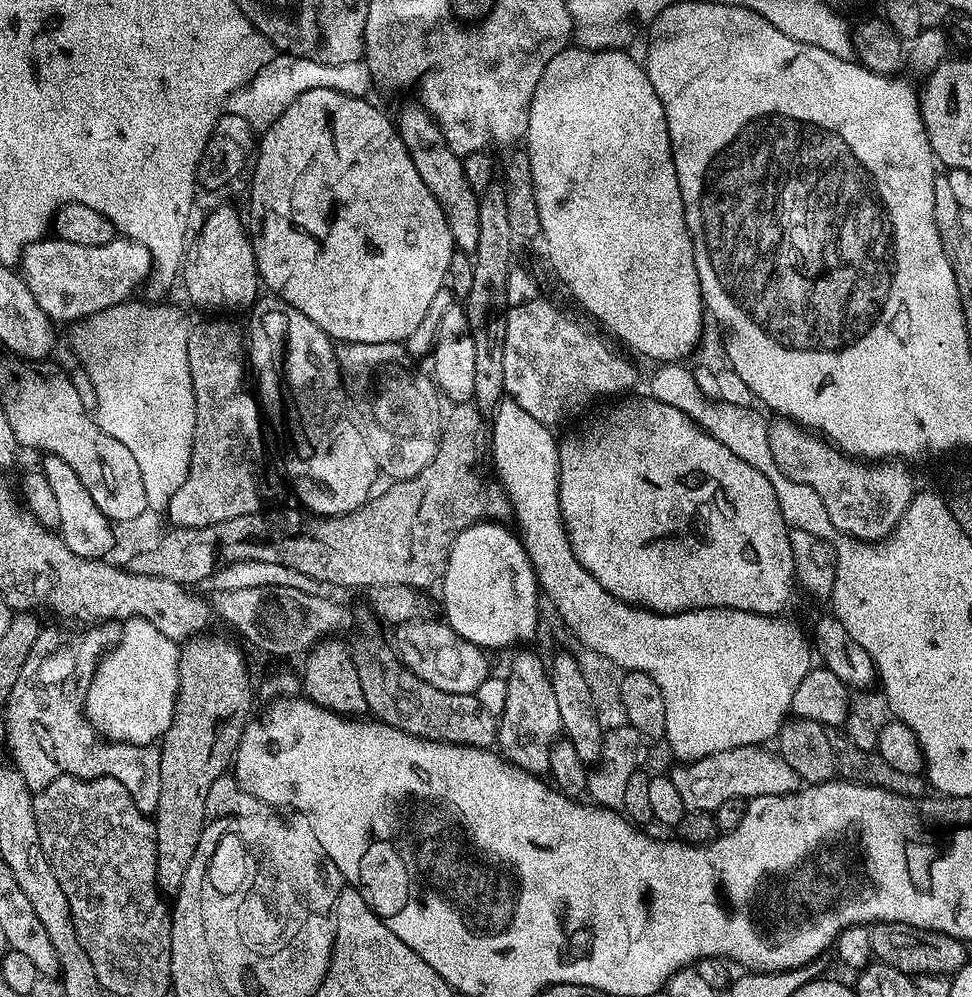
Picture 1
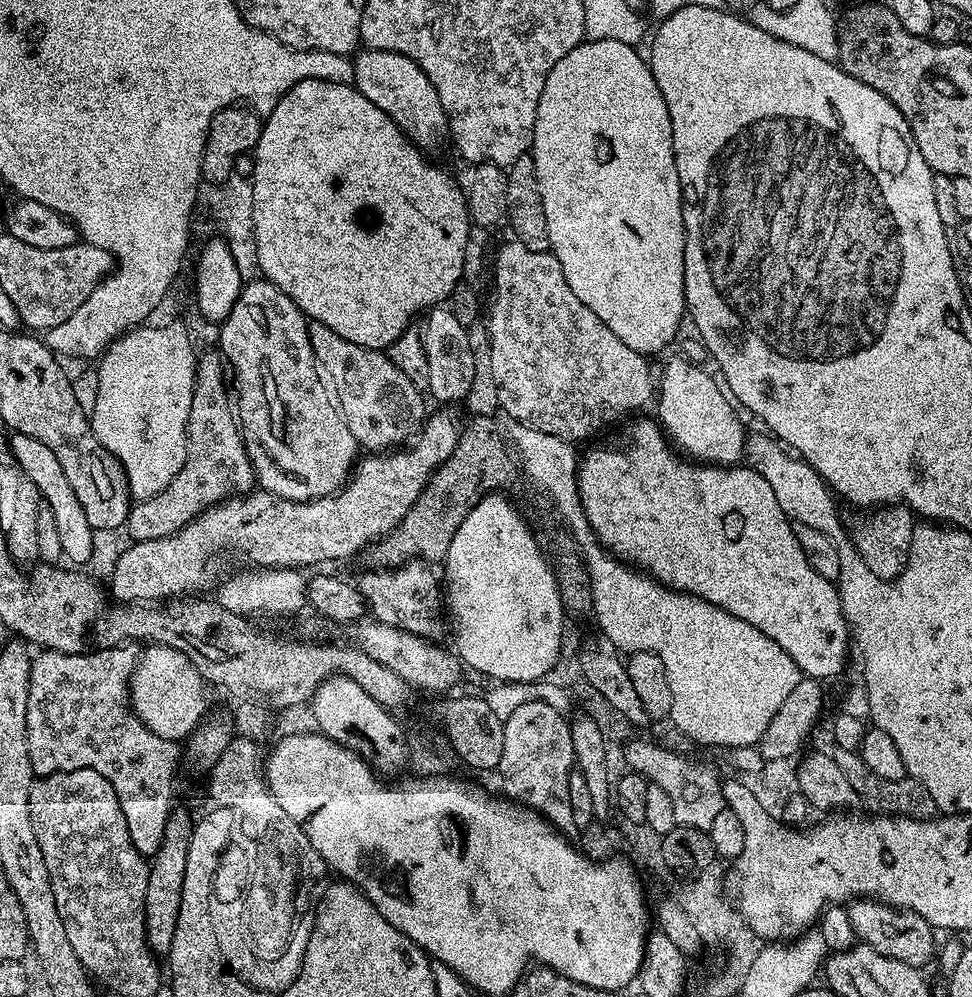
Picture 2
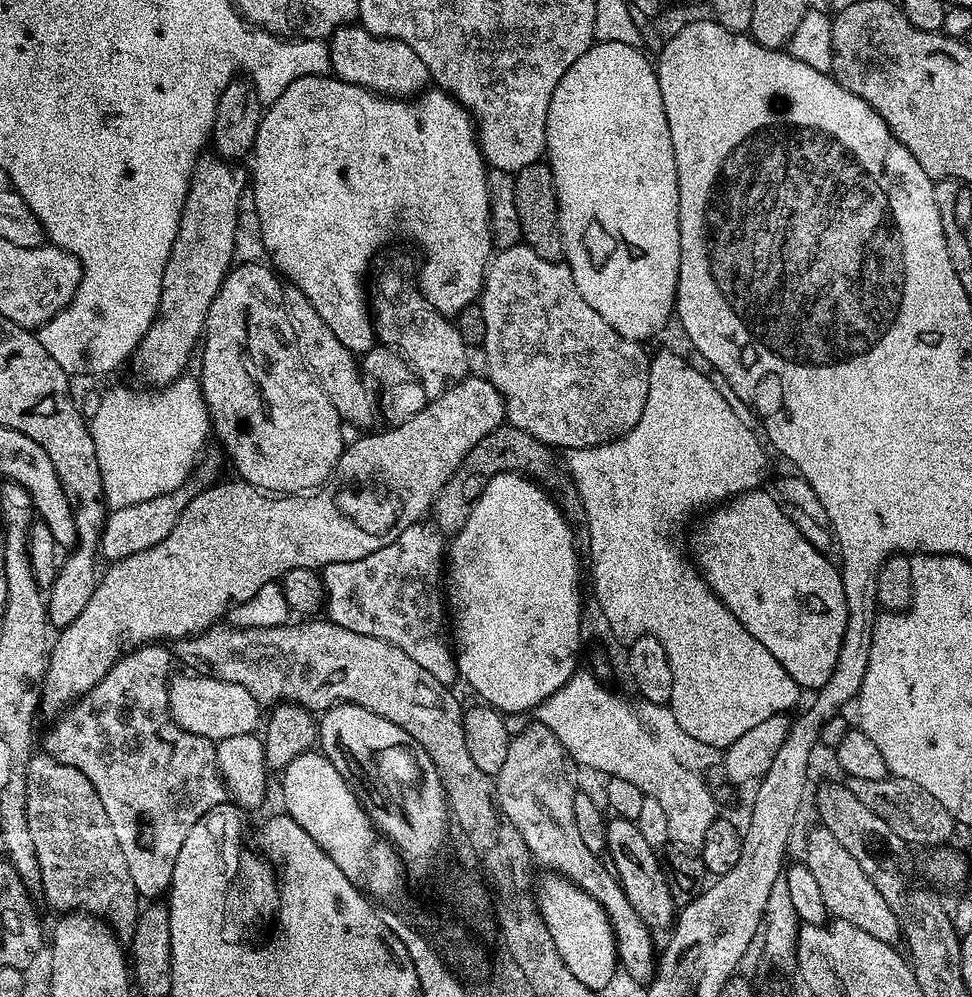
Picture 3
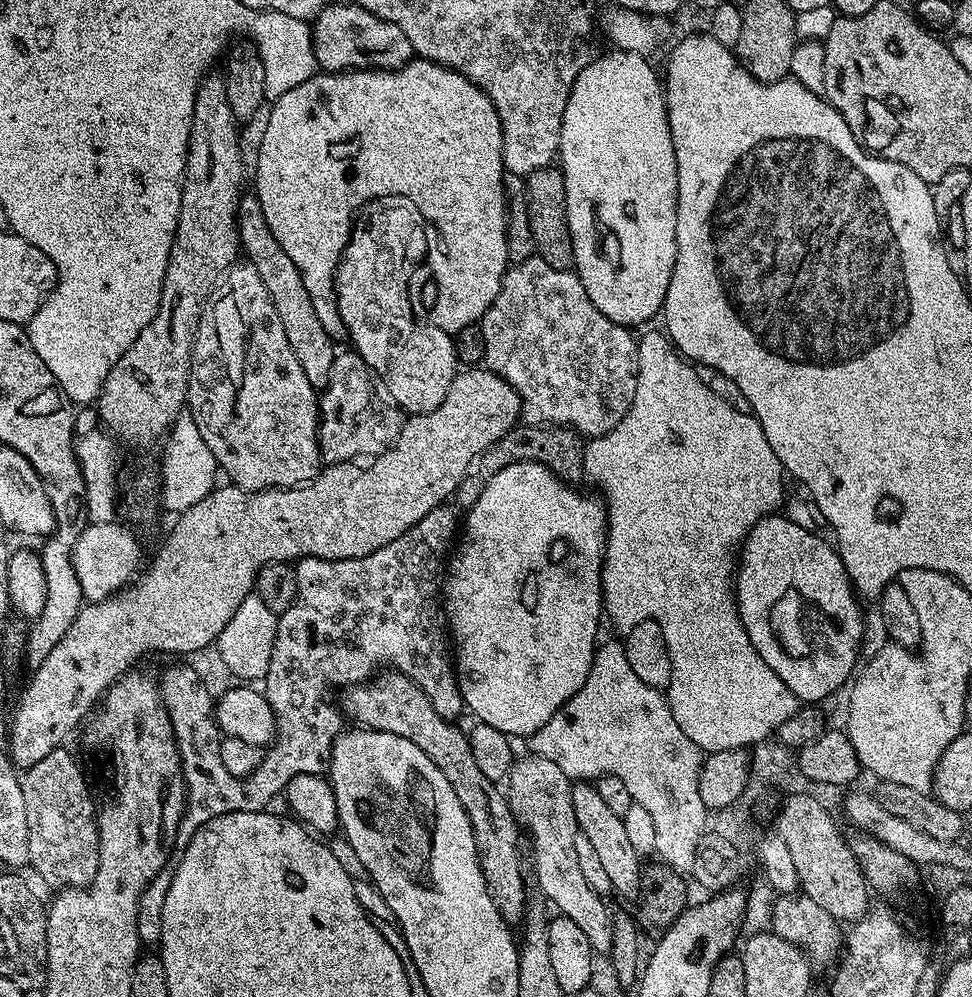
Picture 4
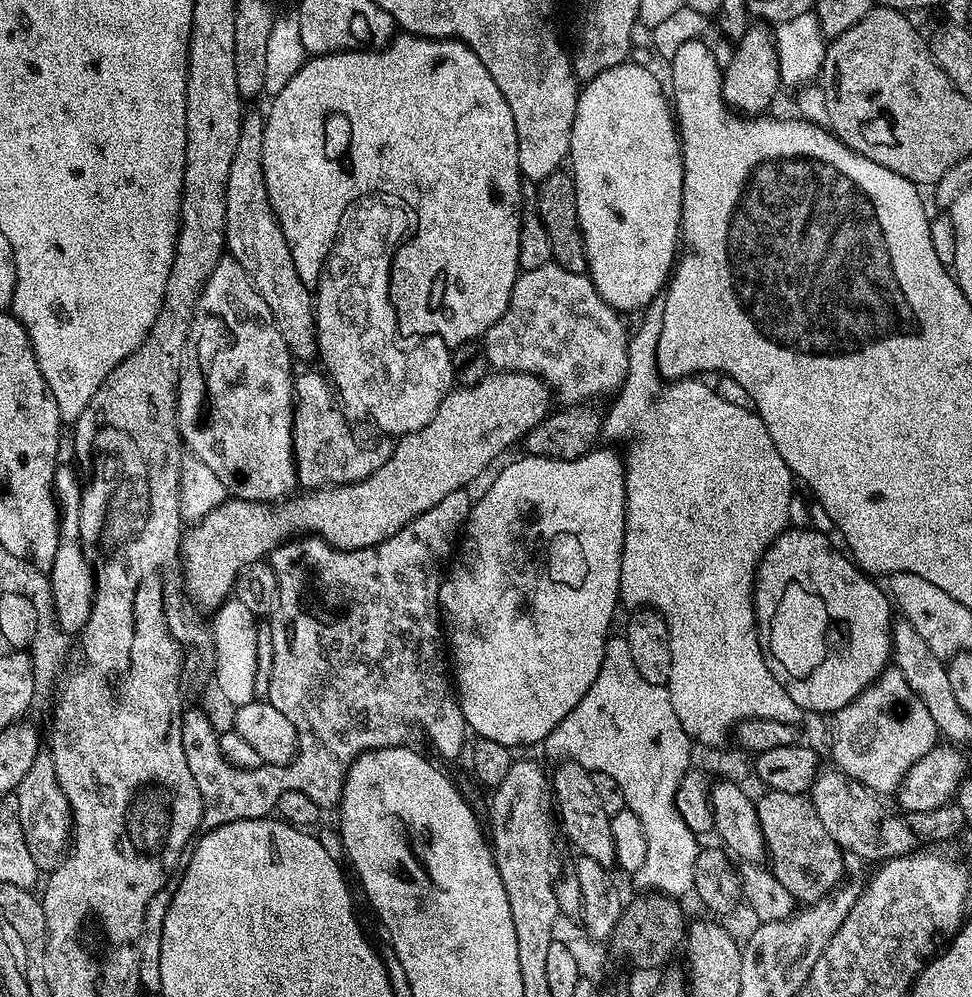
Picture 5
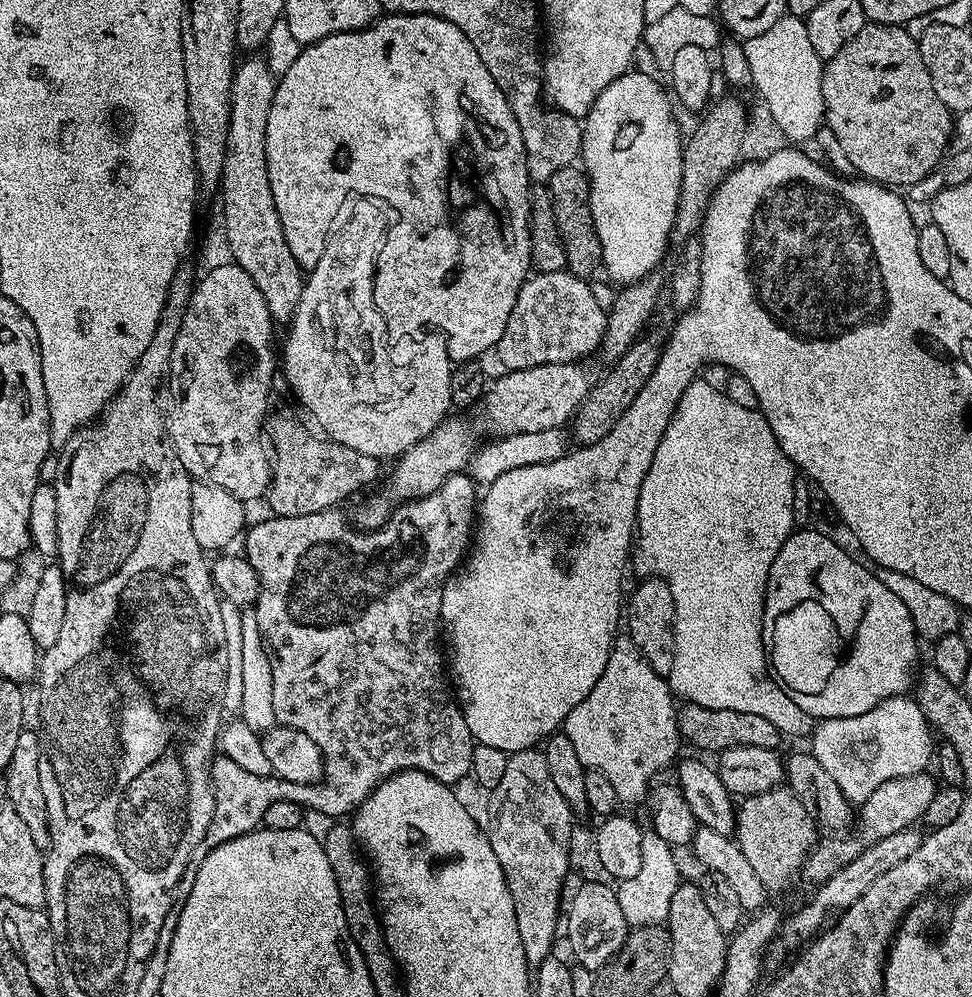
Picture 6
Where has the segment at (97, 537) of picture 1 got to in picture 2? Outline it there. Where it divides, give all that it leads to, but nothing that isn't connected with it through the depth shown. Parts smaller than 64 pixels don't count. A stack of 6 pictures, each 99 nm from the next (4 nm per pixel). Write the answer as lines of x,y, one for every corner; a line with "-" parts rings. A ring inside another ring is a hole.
13,433
10,438
10,446
13,456
17,459
20,466
24,468
36,484
41,494
41,499
49,506
54,514
57,531
59,533
60,546
64,551
63,559
76,566
84,566
88,559
93,559
94,553
91,550
92,529
86,521
85,511
82,510
82,504
78,501
62,471
62,466
58,463
58,458
44,442
40,442
30,435

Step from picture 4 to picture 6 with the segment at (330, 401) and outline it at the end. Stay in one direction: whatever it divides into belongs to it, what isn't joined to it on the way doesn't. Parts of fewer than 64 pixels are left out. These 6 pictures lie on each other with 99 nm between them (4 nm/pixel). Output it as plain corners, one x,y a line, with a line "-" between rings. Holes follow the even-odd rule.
284,412
276,421
271,421
270,432
272,428
272,440
276,443
276,456
274,452
274,463
271,465
272,470
272,482
268,485
268,490
266,493
266,501
272,507
271,511
278,516
301,516
302,514
318,514
319,512
326,512
335,509
340,506
347,496
352,496
355,494
359,488
364,488
367,484
372,484
376,480
376,475
379,474
380,468
382,468
381,461
370,458
370,454
358,454
358,450
350,450
350,446
342,446
341,444
336,444
334,441
325,438
323,435
317,434
315,431
308,432
308,428
295,416
292,412

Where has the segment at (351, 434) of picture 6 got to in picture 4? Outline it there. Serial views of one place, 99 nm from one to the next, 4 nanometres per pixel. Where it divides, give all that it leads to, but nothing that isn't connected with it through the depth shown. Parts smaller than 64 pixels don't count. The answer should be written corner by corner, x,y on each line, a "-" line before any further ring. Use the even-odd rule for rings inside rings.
378,196
374,200
368,201
363,208
360,209
352,226
352,237
348,239
348,244
344,247
344,253
340,255
340,261
336,267
336,301
338,302
338,310
340,311
340,317
342,322
346,326
348,331
347,339
352,340
351,347
364,361
371,361
380,372
386,372
388,376
388,382
390,382
390,388
394,392
394,397
391,401
400,407
403,411
410,414
417,412
429,412
436,409
442,402
442,398
446,394
446,390
450,386
450,382
455,378
458,371
458,361
452,357
452,348
450,348
450,342
445,339
444,335
440,335
438,330
434,328
424,328
424,326
418,326
414,320
409,317
408,306
411,303
411,298
408,296
408,279
404,270
404,259
407,258
408,252
417,252
417,254
425,251
424,242
424,223
418,216
418,210
414,208
412,204
398,196

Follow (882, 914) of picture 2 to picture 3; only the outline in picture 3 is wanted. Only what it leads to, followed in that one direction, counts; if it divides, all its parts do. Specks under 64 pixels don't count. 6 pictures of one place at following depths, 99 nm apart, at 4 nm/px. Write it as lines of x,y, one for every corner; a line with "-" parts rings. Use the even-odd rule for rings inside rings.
815,827
808,832
808,845
804,848
802,860
808,865
810,874
814,874
818,890
822,890
822,902
826,902
829,917
850,922
858,926
858,930
866,930
866,934
895,945
901,939
898,918
894,918
894,910
890,910
886,898
878,892
878,886
866,878
862,866
858,866
856,859
836,841
830,830

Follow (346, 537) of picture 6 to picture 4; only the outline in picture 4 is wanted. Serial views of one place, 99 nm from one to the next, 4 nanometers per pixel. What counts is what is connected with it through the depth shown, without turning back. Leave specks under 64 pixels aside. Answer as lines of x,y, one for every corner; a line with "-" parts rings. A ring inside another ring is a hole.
448,507
430,510
430,514
410,526
406,534
382,546
382,550
374,550
374,554
349,560
308,556
295,561
296,597
288,609
279,613
270,666
262,681
264,697
274,710
276,739
263,753
261,764
251,776
238,778
225,767
221,752
222,733
215,720
214,696
200,681
199,674
184,664
176,664
165,670
162,699
168,717
172,720
172,733
180,749
180,764
184,768
186,785
184,817
176,831
177,849
187,848
197,828
207,820
231,812
265,811
271,805
268,803
279,792
281,795
298,774
324,776
327,773
334,742
346,728
346,720
339,707
333,701
332,704
328,701
332,696
332,688
363,684
377,669
387,666
411,678
430,698
438,714
447,720
455,721
456,715
465,711
464,699
456,681
454,660
450,655
450,636
442,615
442,573
446,568
446,557
458,536
457,509

